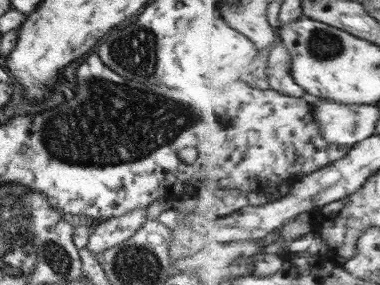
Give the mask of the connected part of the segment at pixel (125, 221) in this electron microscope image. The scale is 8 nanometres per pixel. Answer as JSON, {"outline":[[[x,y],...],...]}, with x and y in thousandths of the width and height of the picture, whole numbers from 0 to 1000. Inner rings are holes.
{"outline":[[[384,726],[358,730],[321,758],[295,758],[274,768],[239,804],[226,877],[247,902],[263,905],[274,874],[316,856],[318,846],[342,835],[353,811],[384,772]]]}

